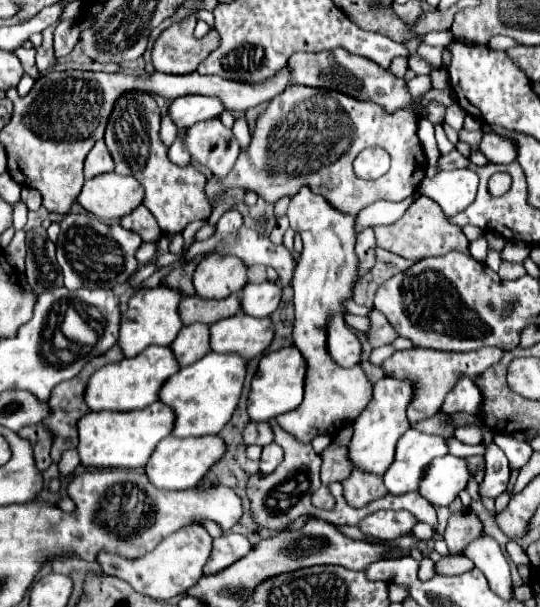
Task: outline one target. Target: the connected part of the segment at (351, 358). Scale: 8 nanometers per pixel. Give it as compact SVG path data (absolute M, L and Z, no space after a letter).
M333 316L327 326L327 348L331 358L343 366L355 366L361 360L361 342L341 316Z

